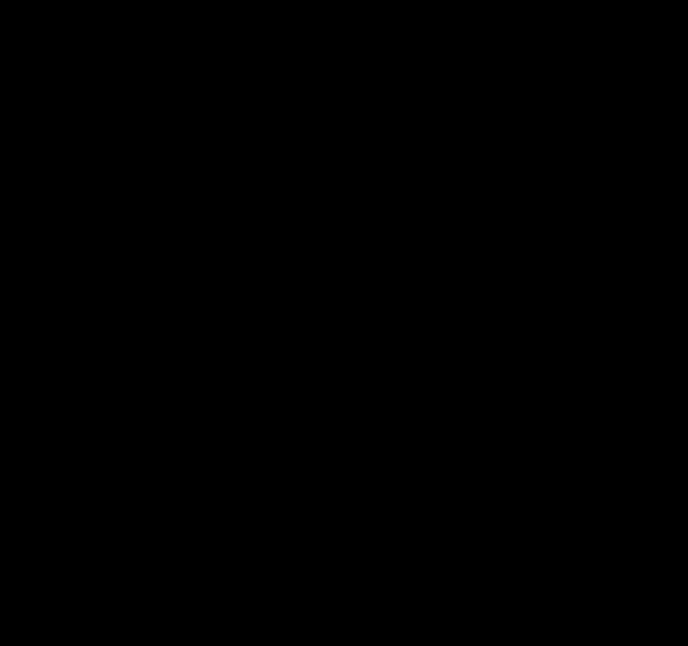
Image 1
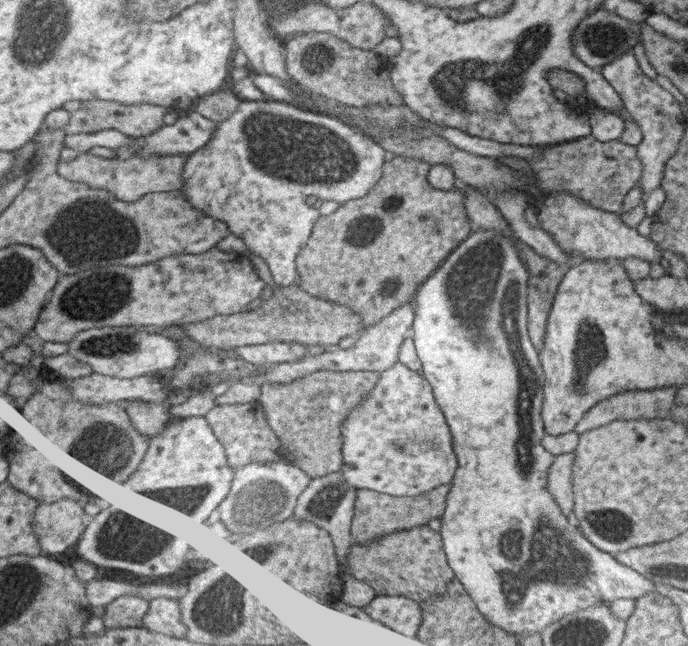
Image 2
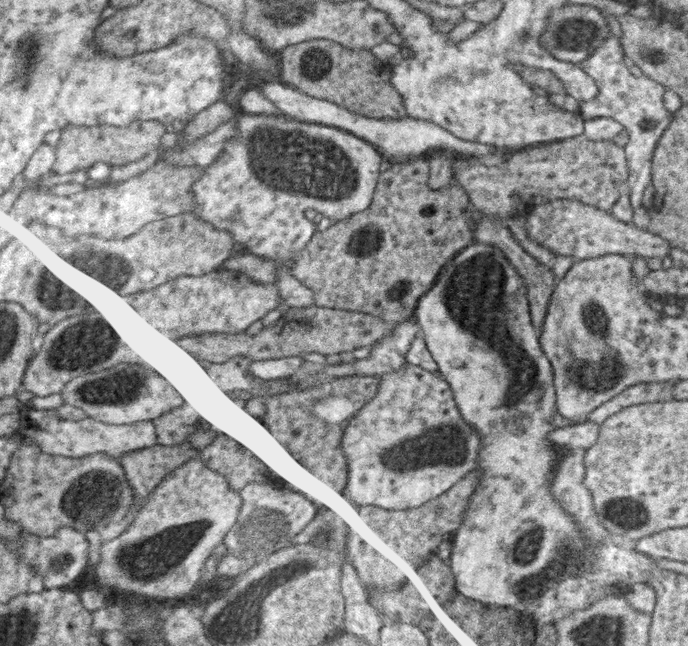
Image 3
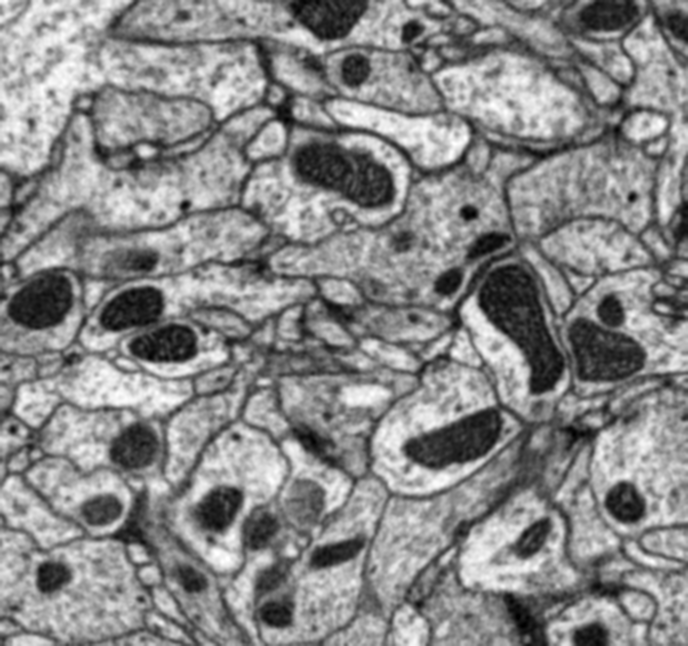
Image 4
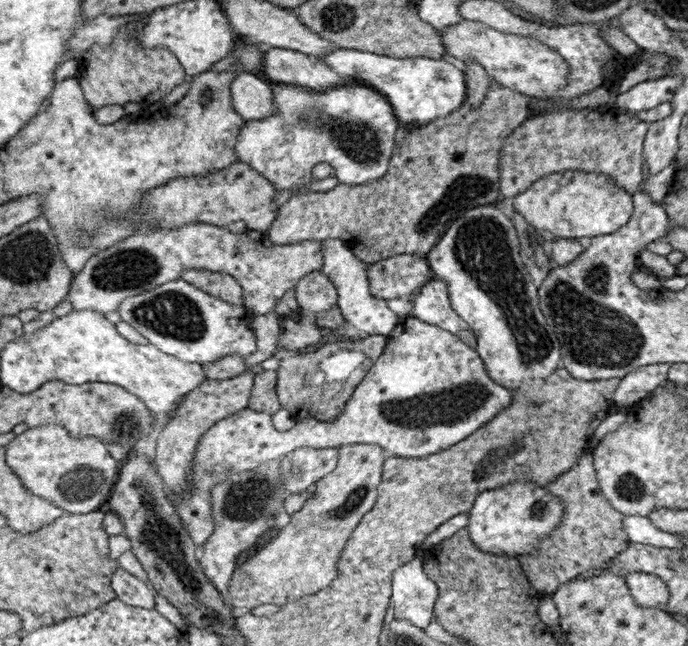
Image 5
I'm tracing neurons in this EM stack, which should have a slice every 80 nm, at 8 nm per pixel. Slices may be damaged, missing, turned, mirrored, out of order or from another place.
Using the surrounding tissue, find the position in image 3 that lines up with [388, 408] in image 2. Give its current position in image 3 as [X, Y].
[403, 411]

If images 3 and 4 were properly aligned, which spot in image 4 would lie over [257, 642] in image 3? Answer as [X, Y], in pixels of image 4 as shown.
[296, 628]

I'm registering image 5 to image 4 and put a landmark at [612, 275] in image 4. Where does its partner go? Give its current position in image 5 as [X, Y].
[600, 238]

